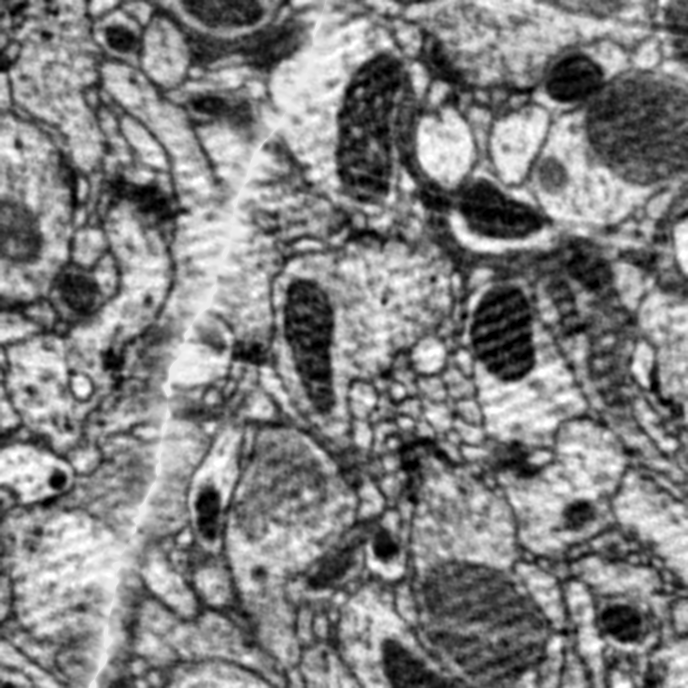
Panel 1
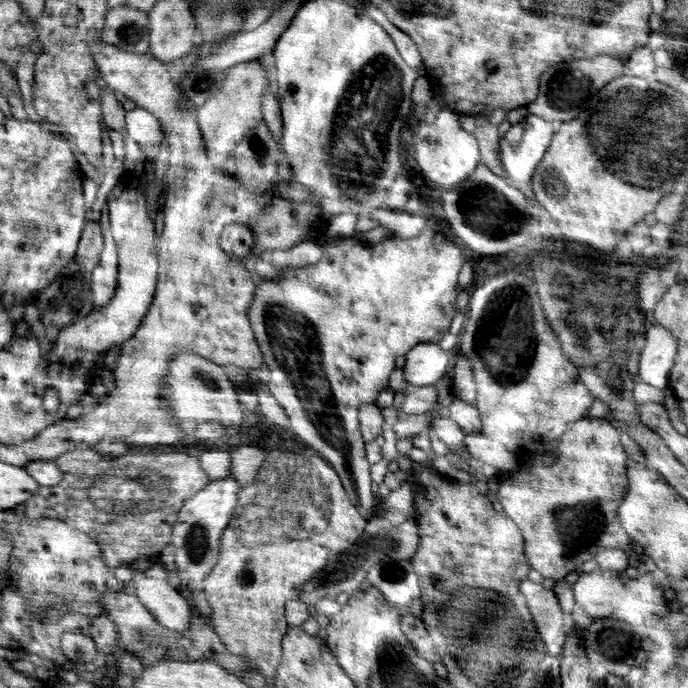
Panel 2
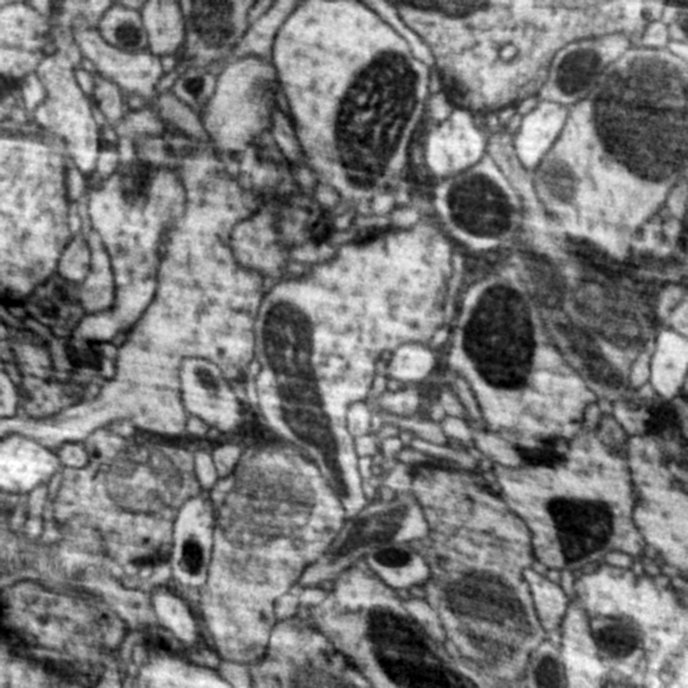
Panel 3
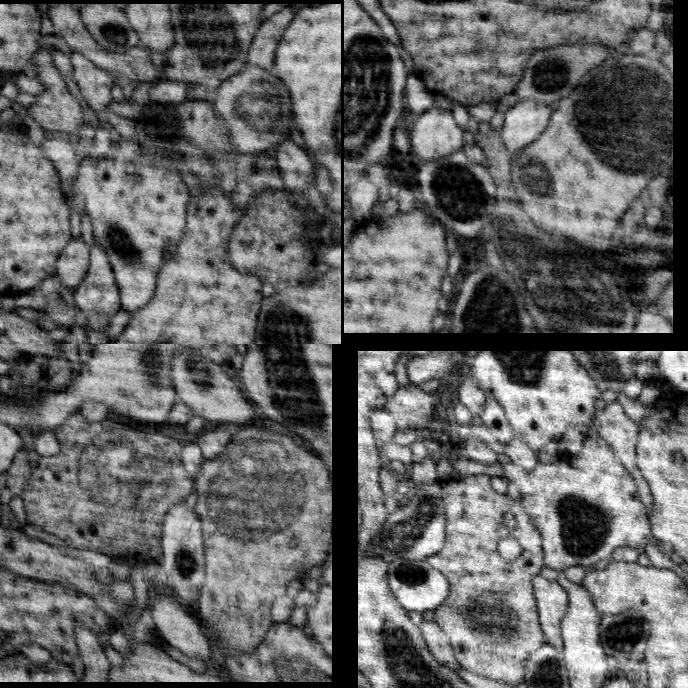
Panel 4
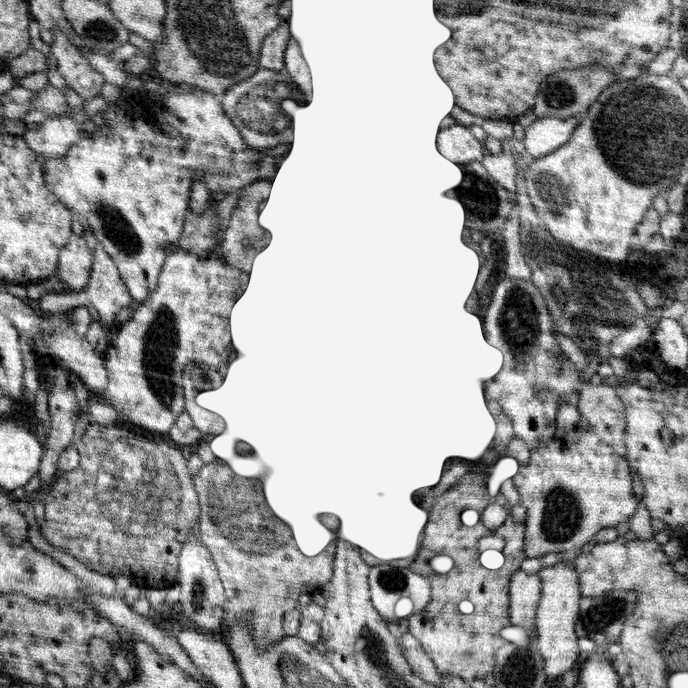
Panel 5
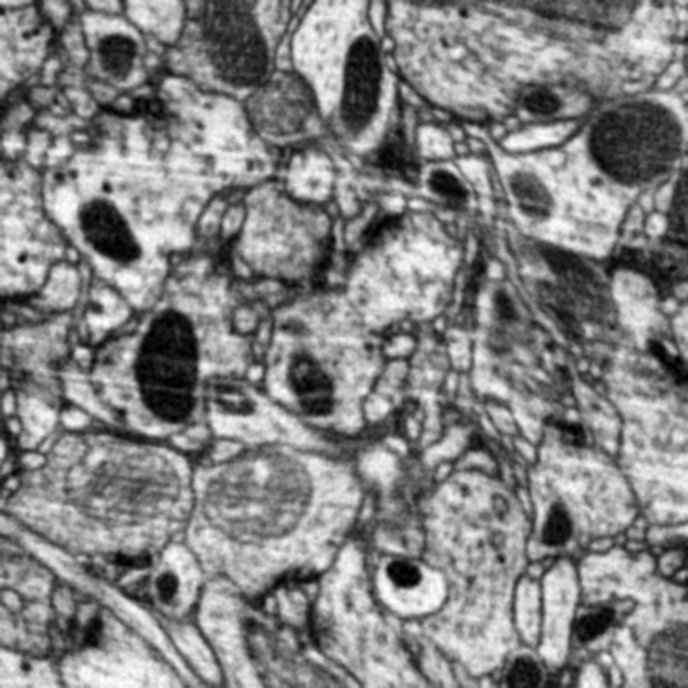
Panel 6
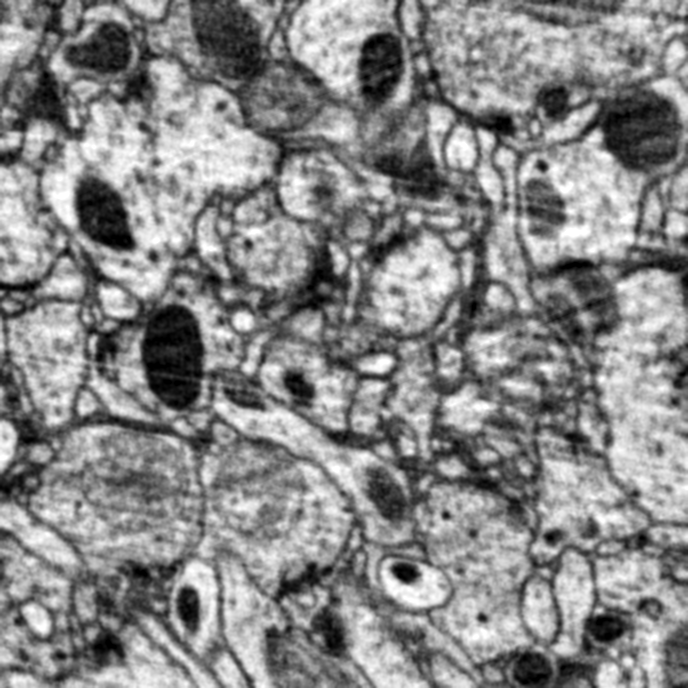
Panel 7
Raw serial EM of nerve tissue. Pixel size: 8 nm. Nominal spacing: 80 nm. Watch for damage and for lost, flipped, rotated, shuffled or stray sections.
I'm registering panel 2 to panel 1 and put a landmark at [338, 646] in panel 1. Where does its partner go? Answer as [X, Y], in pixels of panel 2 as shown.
[330, 654]

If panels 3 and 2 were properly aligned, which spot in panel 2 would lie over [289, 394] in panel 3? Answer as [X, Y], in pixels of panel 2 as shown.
[305, 394]

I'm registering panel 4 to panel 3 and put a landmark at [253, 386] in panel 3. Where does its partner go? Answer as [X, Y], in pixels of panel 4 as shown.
[241, 373]

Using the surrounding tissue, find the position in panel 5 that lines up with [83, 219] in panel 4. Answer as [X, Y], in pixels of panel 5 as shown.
[83, 209]

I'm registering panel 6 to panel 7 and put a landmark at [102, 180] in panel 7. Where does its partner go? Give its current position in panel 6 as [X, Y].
[101, 189]

